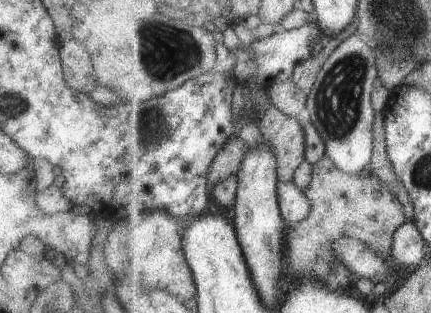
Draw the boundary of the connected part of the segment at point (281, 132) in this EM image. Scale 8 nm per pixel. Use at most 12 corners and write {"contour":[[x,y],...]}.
{"contour":[[278,107],[257,126],[278,157],[278,180],[306,162],[306,131]]}

